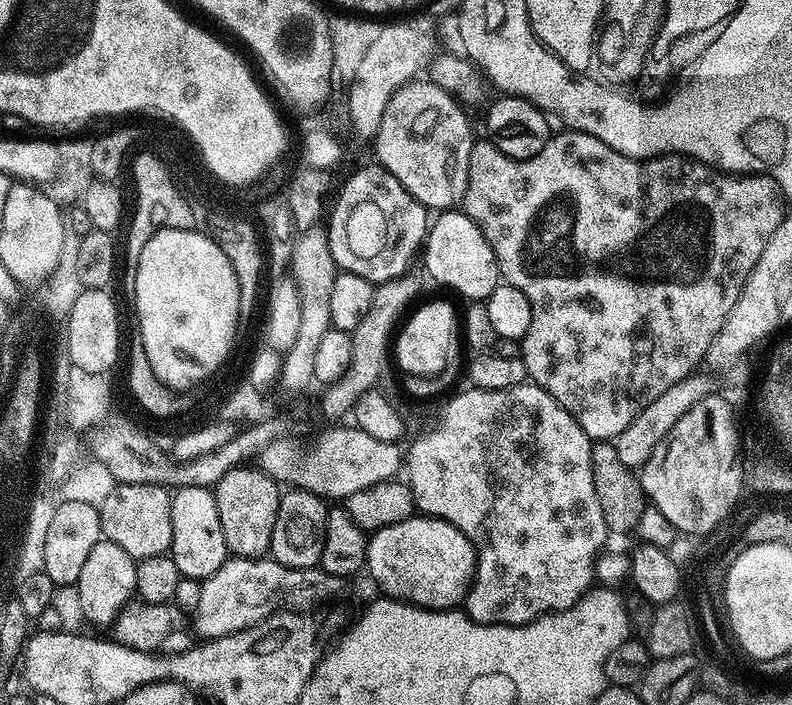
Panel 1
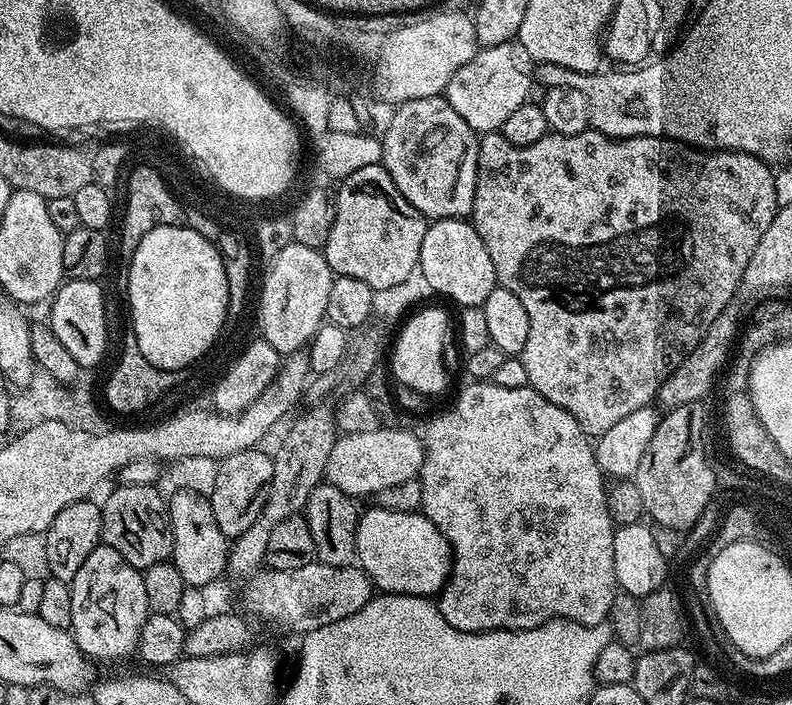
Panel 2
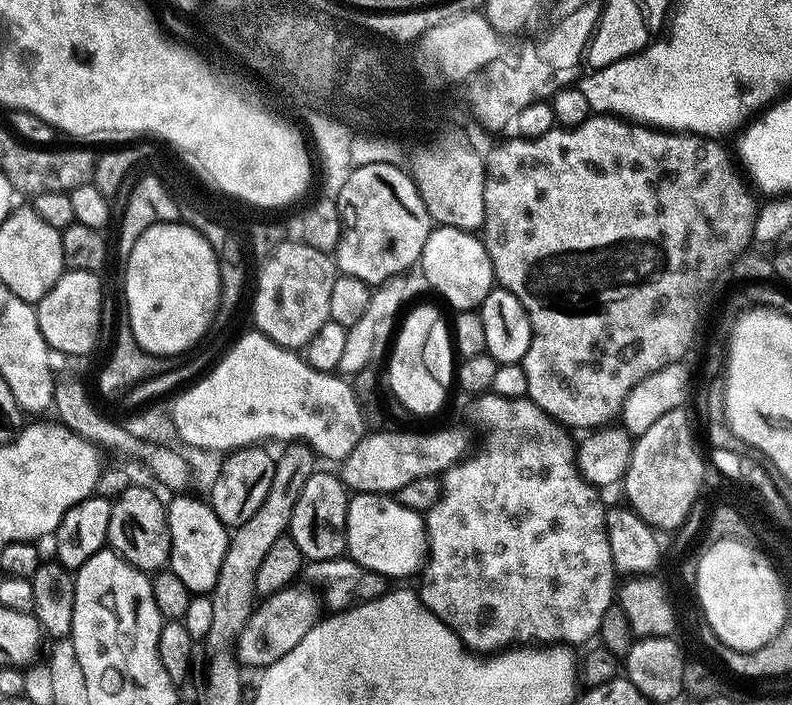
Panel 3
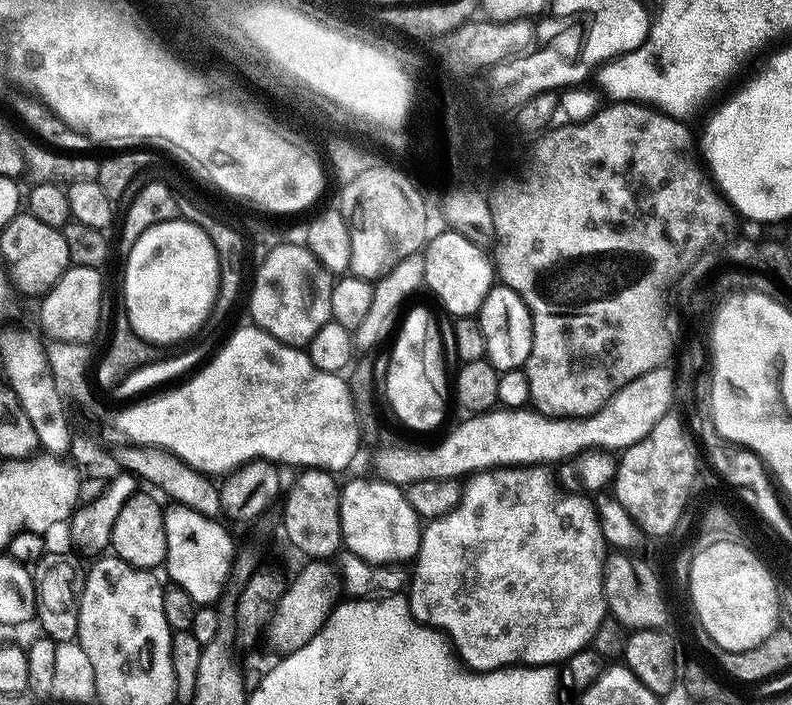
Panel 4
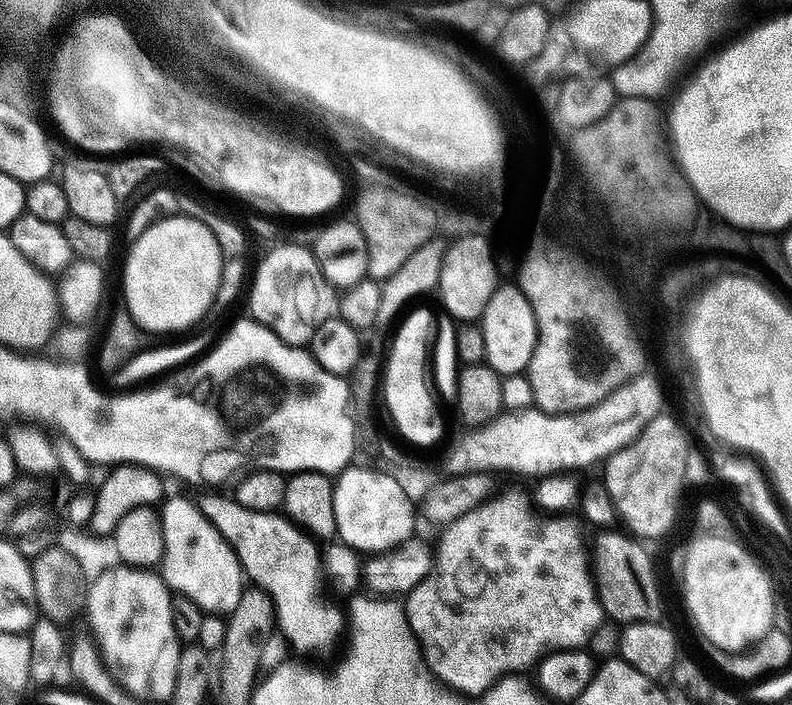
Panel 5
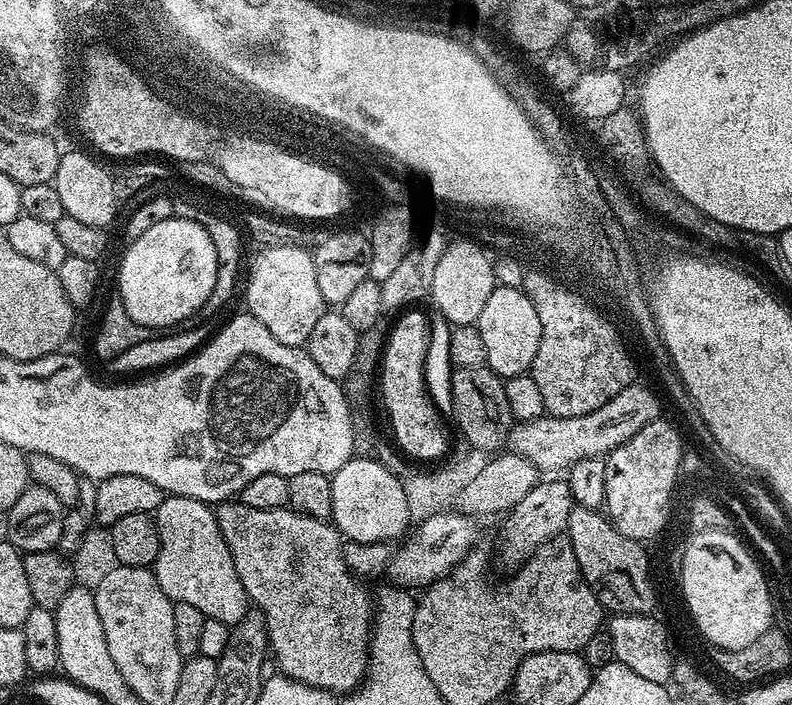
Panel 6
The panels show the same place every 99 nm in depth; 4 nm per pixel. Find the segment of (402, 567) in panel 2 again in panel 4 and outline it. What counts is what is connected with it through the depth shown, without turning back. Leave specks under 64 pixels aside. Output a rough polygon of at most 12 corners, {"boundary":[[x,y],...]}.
{"boundary":[[379,478],[340,490],[340,535],[372,564],[420,550],[421,517]]}

